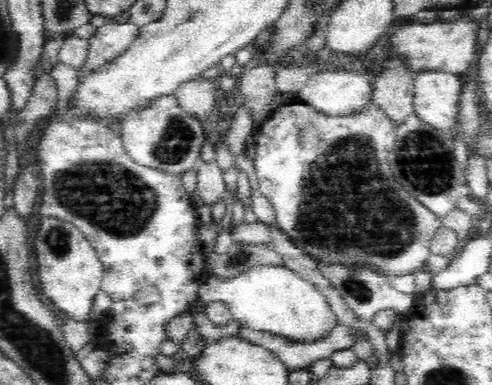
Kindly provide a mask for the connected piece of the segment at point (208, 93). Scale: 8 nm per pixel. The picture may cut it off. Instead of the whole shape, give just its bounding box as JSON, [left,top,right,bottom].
[173,76,219,121]

